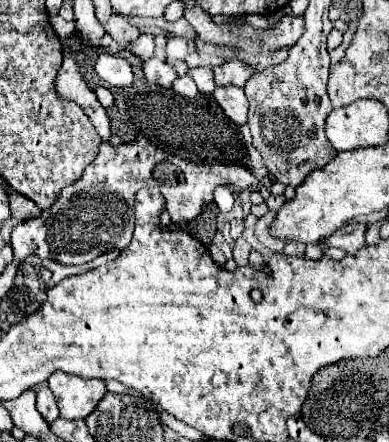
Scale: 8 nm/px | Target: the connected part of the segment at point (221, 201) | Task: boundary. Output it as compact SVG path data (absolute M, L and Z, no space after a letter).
M219 185L215 187L215 205L221 213L229 213L233 207L233 193L231 185Z

